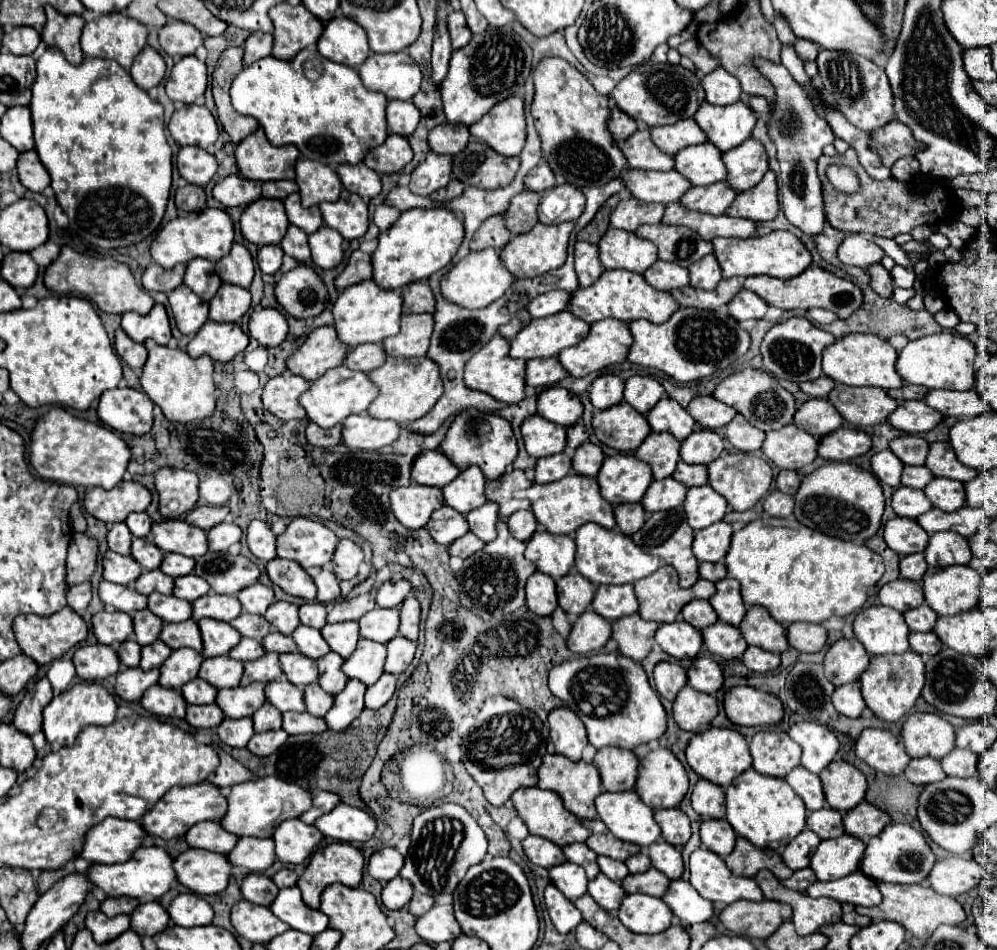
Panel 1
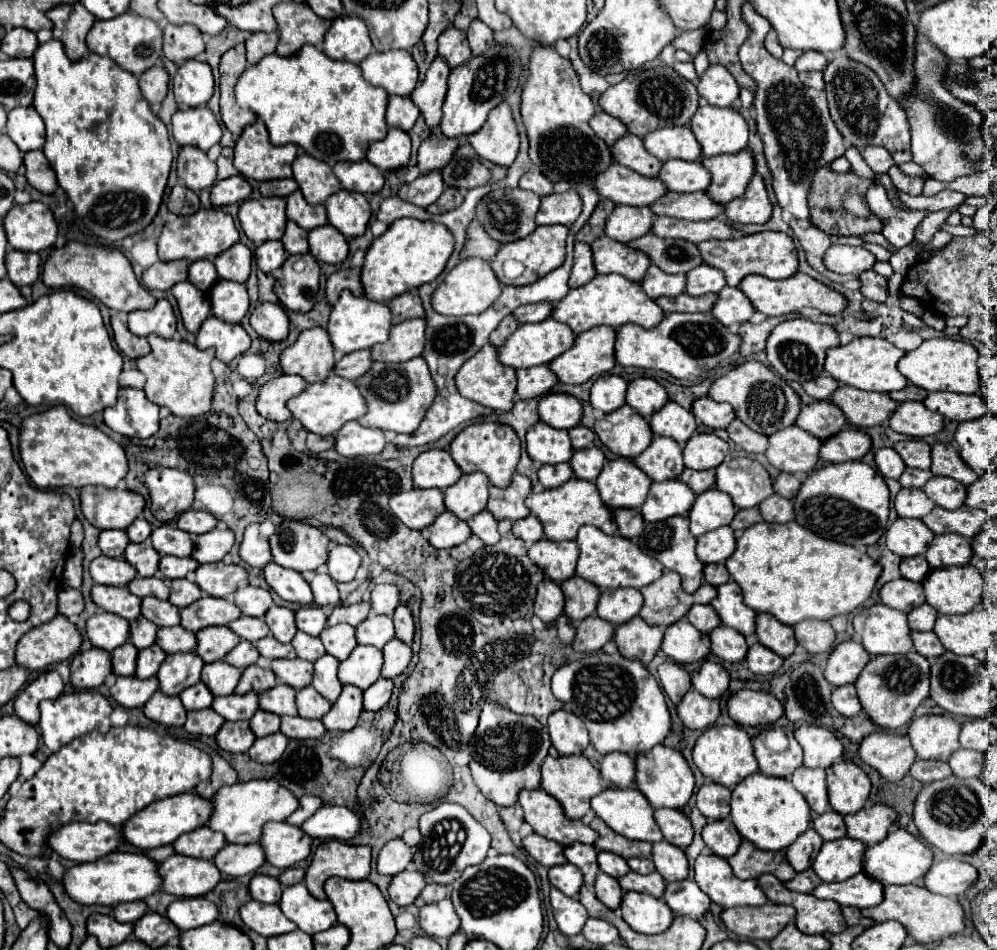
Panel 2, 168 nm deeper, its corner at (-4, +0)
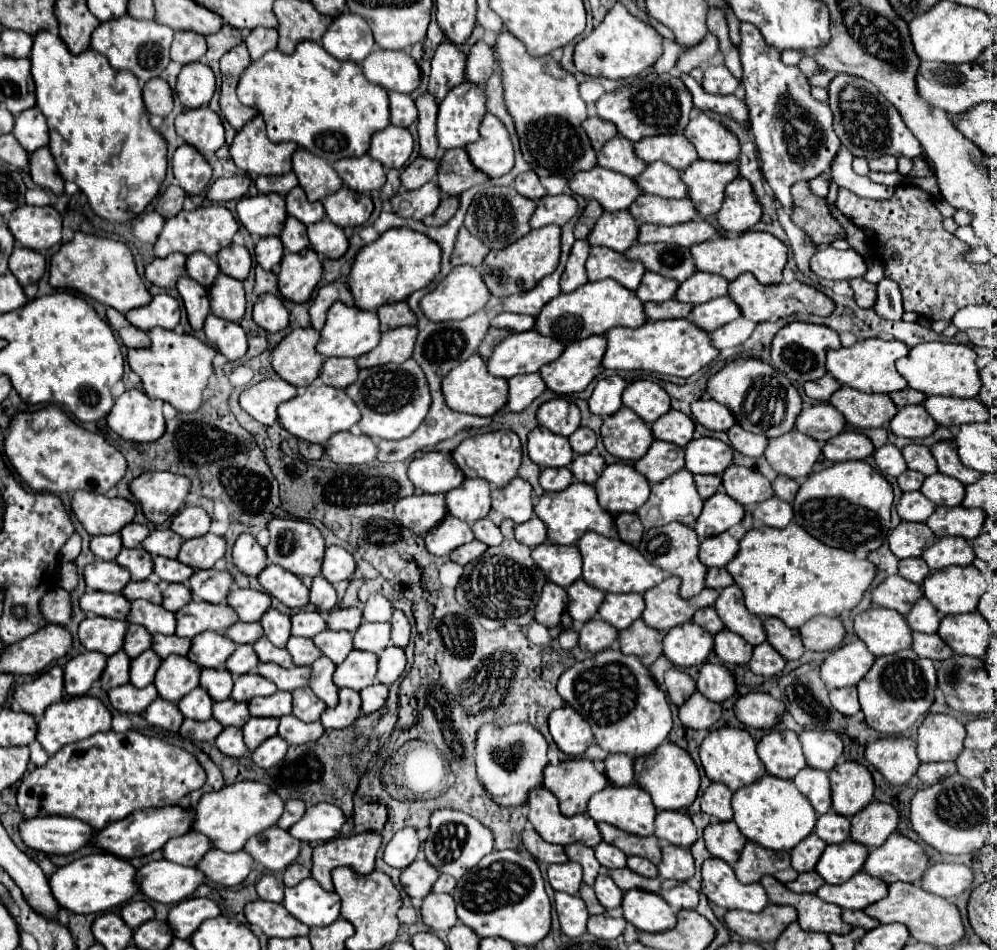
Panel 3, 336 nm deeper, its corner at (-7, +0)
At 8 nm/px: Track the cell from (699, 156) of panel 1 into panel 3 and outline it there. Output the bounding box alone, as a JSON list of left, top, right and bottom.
[635,162,689,198]

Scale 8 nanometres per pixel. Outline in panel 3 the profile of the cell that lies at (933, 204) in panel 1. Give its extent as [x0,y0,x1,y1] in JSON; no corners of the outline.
[791,180,847,246]

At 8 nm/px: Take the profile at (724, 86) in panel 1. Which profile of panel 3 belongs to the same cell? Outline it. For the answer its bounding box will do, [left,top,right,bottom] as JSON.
[703,64,739,96]

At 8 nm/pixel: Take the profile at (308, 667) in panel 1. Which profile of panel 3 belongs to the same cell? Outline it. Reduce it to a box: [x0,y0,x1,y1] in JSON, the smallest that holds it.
[257,662,311,690]

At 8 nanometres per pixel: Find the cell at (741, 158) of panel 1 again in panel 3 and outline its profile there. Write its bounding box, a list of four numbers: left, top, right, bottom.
[683,160,739,218]

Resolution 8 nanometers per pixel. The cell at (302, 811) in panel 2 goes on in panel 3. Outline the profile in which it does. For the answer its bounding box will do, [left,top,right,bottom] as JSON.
[277,800,307,830]

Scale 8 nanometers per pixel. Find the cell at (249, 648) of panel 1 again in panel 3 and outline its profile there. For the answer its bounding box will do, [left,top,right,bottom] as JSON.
[227,644,259,676]

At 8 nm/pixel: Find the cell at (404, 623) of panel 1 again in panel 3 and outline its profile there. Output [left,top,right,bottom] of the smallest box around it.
[391,610,411,648]

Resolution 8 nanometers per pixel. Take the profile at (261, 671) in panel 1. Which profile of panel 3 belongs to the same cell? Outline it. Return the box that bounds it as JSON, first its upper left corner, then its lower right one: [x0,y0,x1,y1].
[231,672,277,702]

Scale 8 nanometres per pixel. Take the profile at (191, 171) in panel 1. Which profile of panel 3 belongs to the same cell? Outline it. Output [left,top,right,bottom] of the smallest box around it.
[173,144,213,196]

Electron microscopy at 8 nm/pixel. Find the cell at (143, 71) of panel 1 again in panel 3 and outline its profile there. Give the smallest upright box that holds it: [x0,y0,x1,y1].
[143,78,173,116]

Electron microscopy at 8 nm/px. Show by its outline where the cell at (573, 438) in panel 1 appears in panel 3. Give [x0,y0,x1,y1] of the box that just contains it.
[569,428,597,454]

